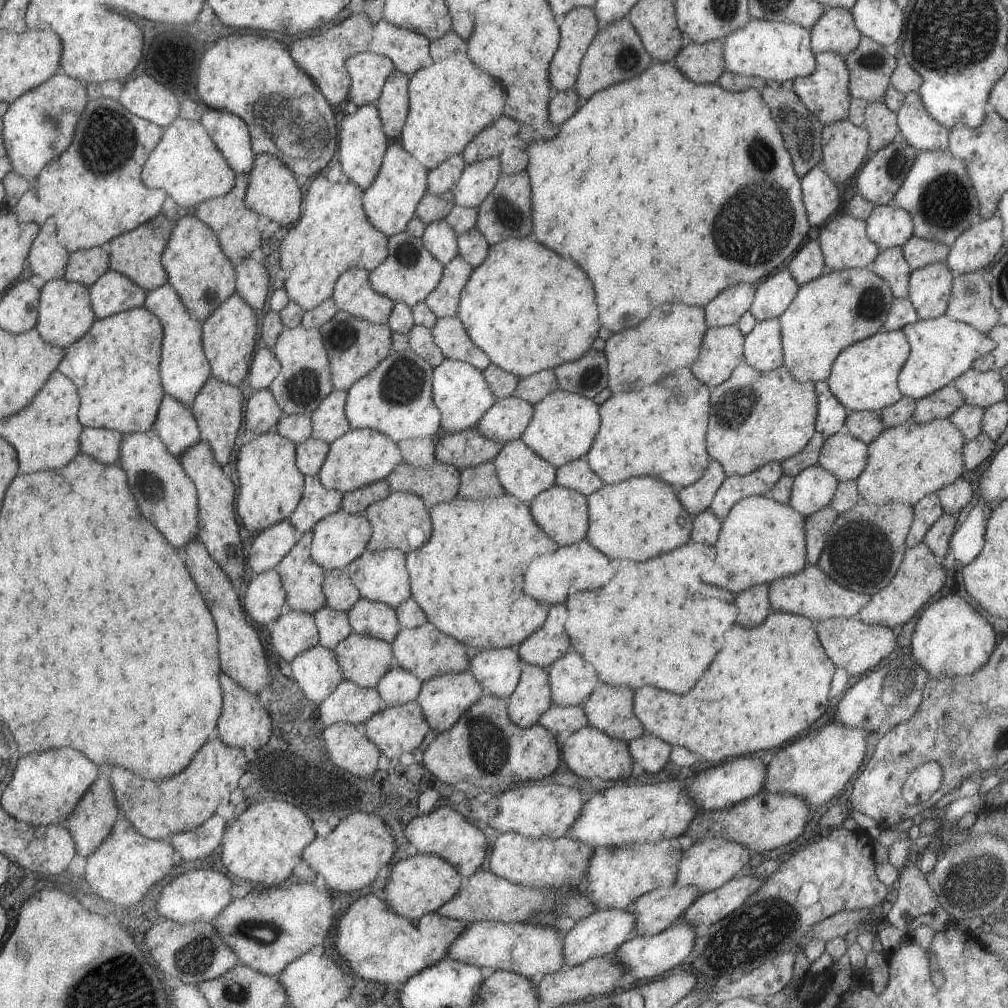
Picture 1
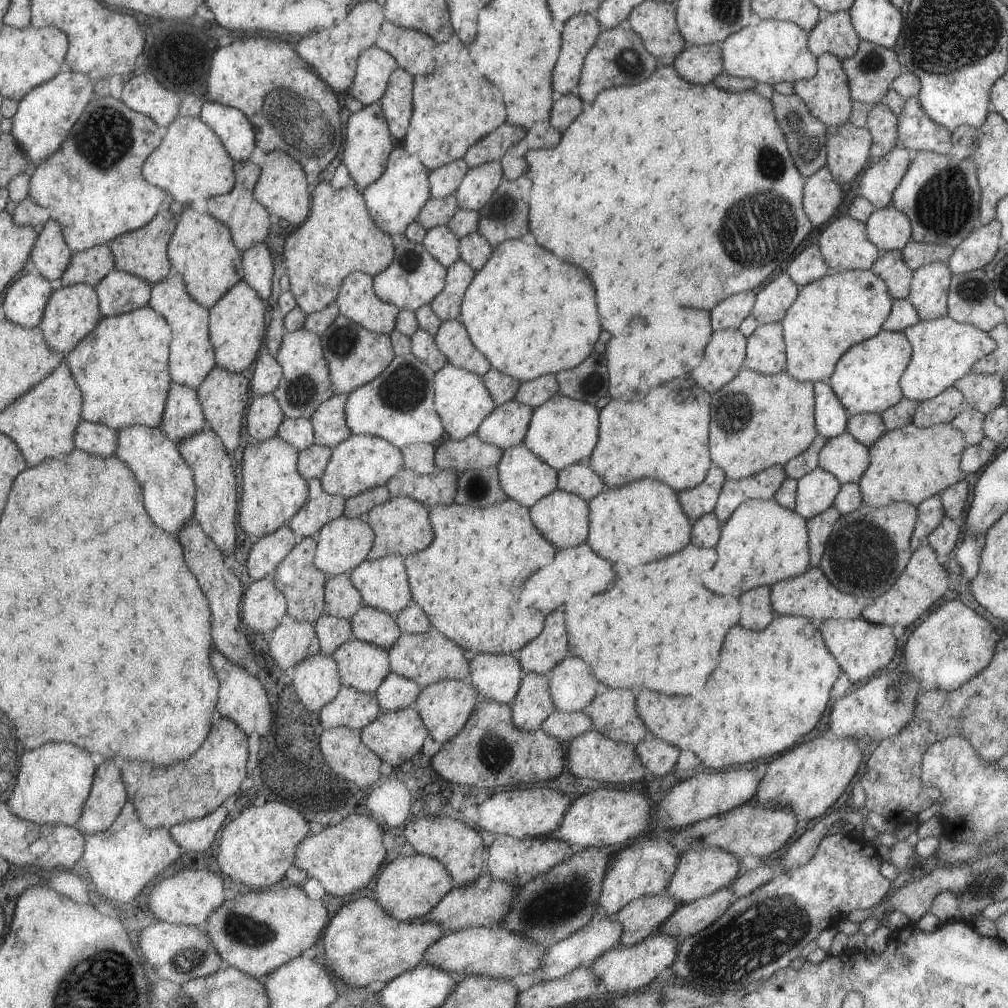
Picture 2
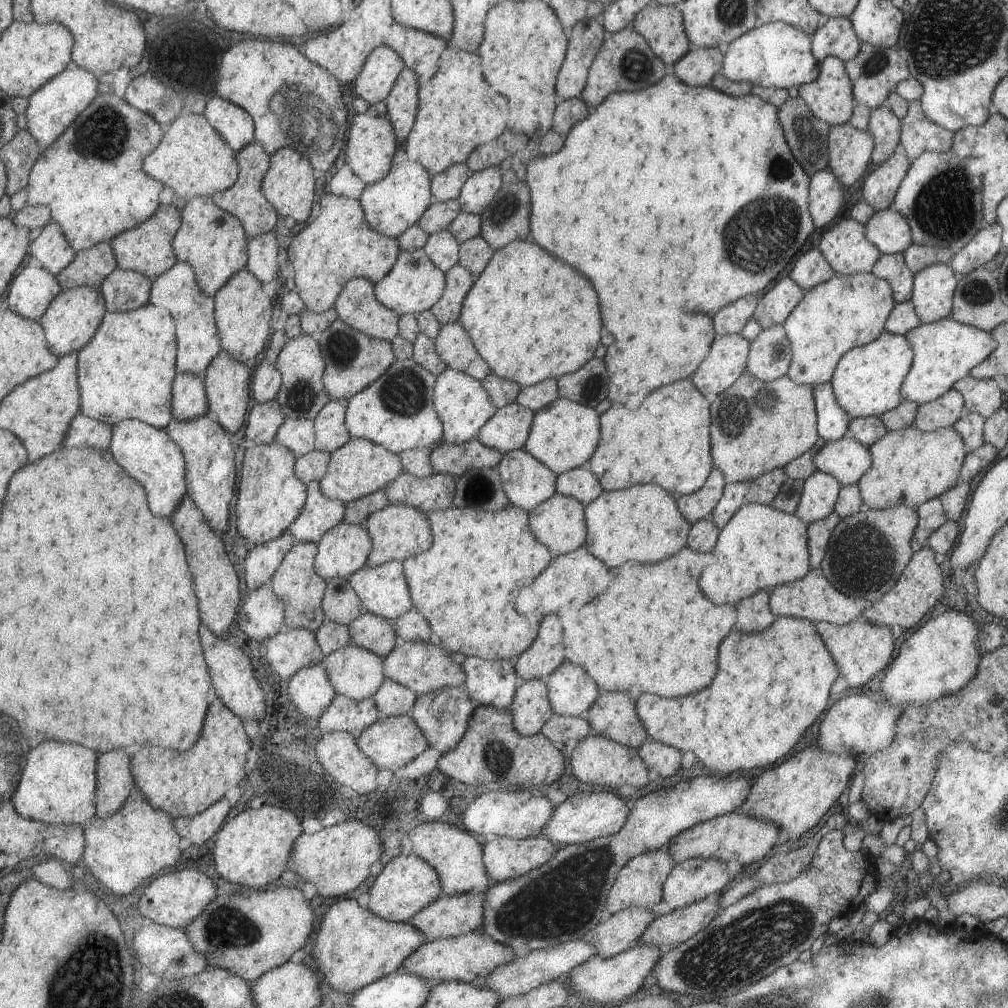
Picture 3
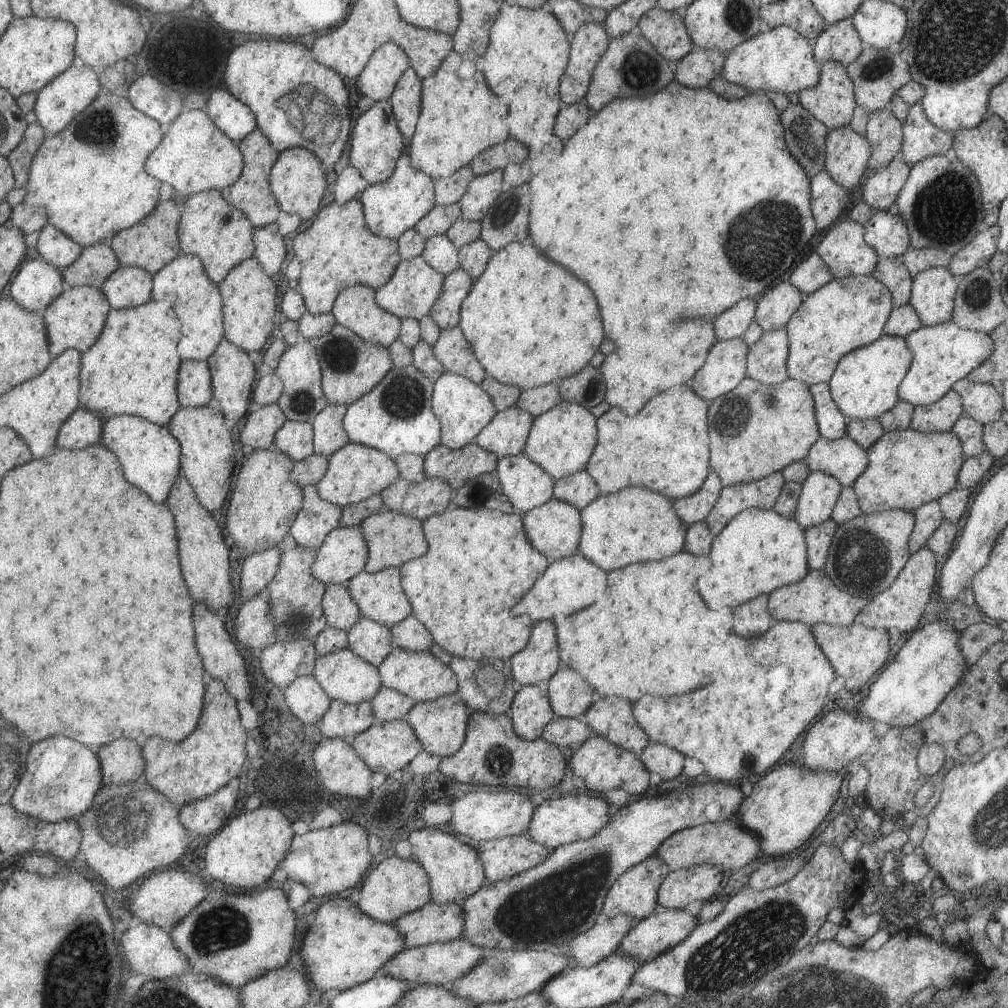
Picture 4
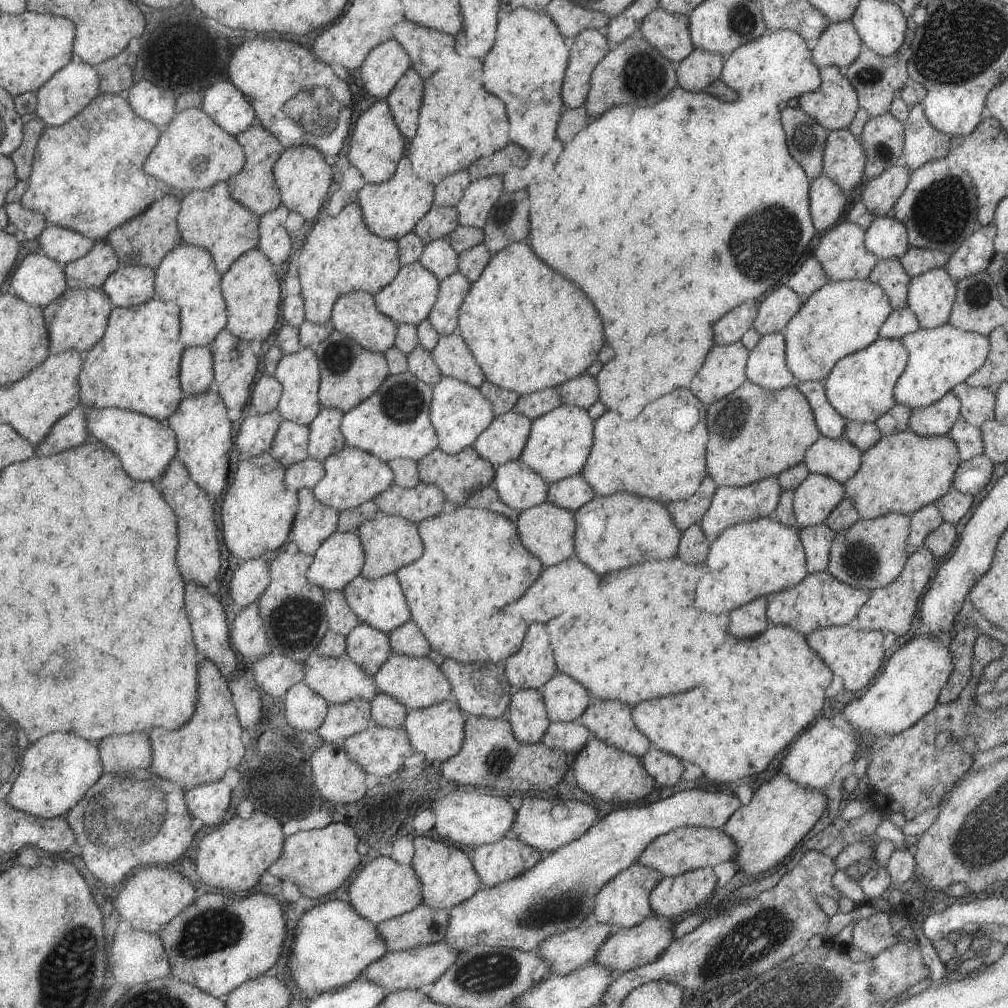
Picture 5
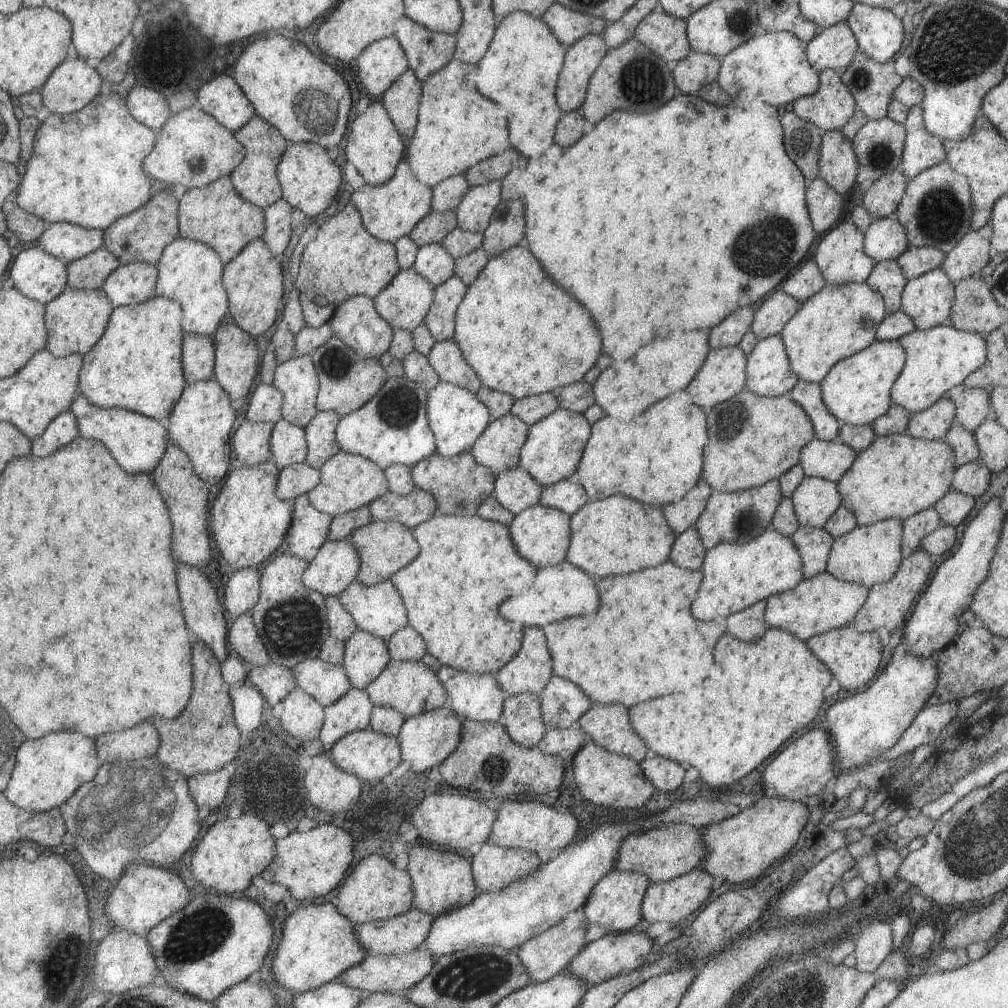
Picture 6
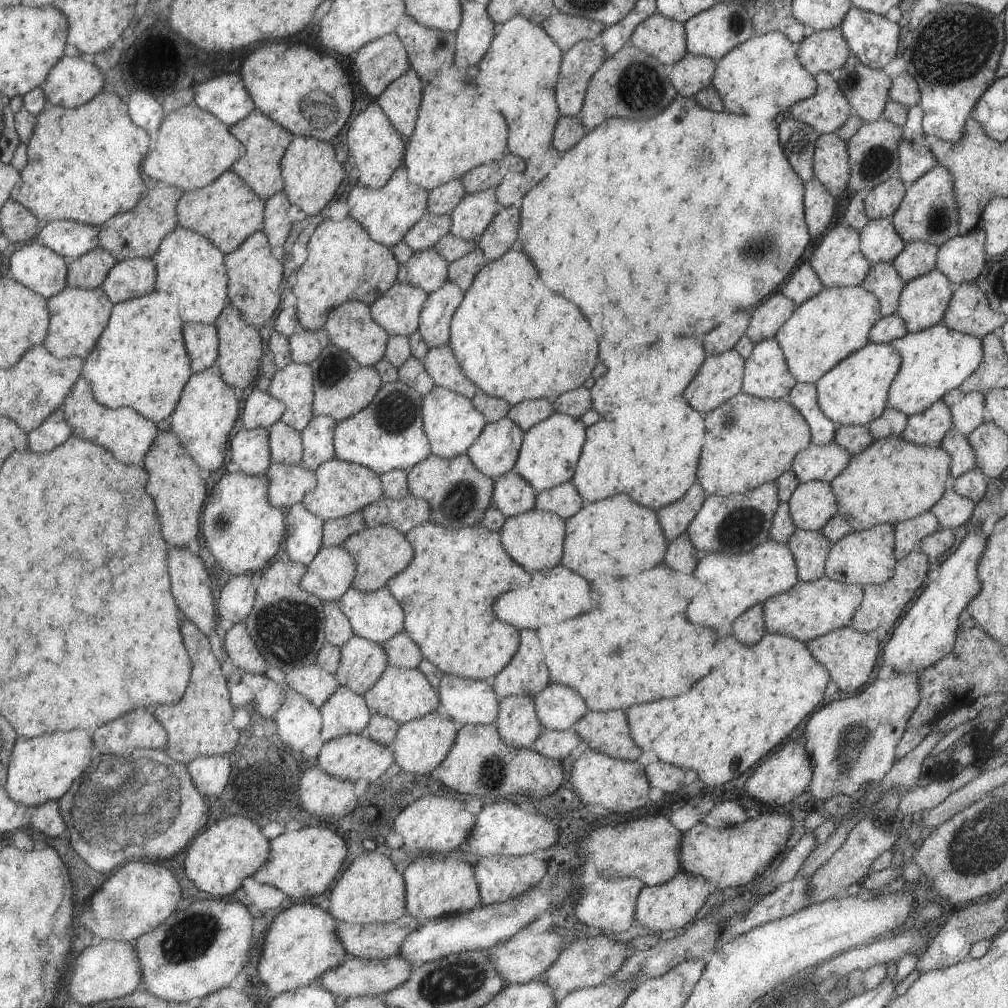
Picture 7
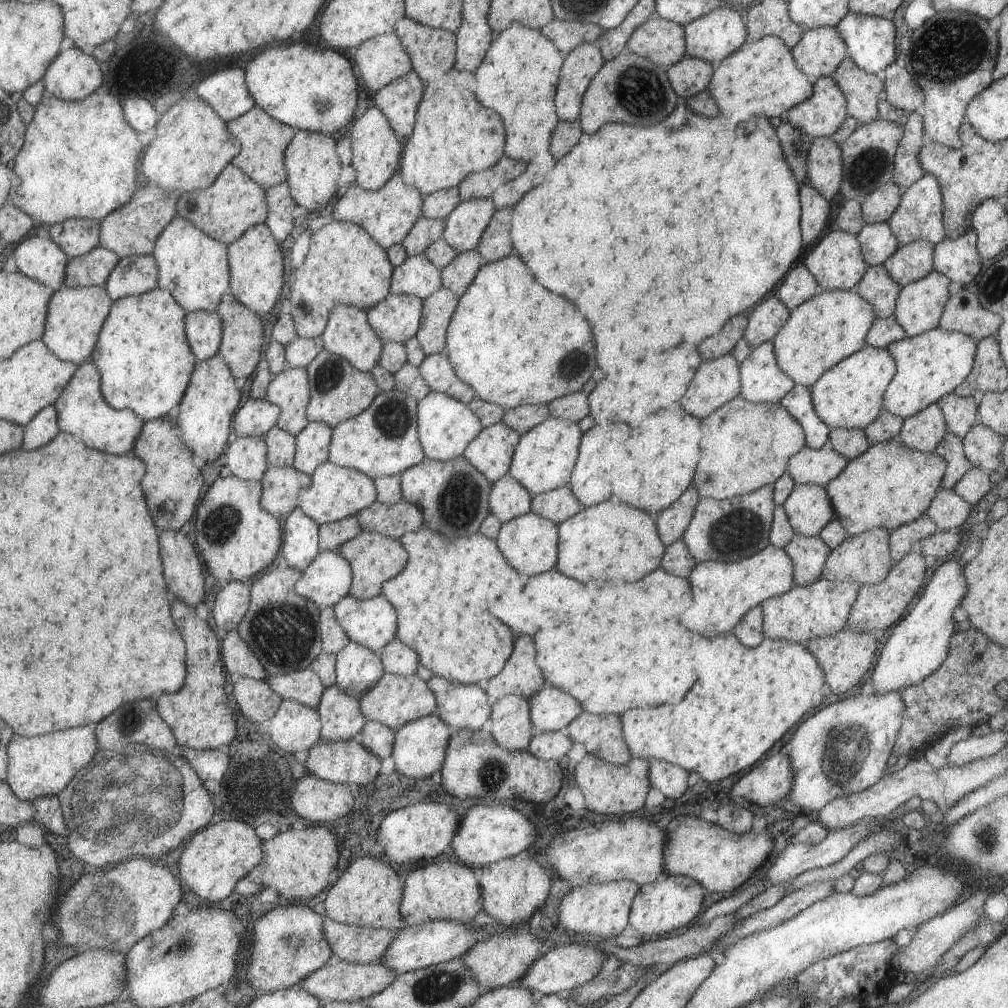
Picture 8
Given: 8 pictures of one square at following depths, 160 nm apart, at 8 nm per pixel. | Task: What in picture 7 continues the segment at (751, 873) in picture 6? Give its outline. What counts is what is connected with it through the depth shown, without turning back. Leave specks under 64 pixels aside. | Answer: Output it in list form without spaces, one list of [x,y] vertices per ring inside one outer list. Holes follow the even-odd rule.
[[[787,811],[761,814],[759,818],[722,829],[699,822],[682,832],[678,846],[679,866],[683,871],[713,882],[717,888],[747,889],[767,875],[769,864],[785,850],[790,824]]]

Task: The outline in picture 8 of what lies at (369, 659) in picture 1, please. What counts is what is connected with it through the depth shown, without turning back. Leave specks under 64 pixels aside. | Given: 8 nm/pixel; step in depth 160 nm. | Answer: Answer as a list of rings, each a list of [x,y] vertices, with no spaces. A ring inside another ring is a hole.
[[[309,666],[293,670],[293,672],[266,677],[265,682],[283,700],[289,699],[312,709],[317,708],[321,693],[325,688]]]

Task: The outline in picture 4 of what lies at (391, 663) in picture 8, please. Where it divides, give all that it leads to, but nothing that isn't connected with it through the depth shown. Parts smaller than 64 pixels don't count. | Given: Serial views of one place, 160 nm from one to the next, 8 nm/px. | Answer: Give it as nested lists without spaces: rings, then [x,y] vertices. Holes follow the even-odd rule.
[[[413,616],[405,617],[401,622],[390,626],[391,646],[413,652],[430,652],[434,640],[432,634]]]

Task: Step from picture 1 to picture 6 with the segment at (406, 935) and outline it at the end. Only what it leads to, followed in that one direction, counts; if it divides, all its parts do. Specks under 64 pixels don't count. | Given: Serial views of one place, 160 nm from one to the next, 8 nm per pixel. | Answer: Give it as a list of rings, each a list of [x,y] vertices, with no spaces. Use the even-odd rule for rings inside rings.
[[[330,902],[309,906],[291,912],[283,921],[281,940],[271,956],[273,984],[281,986],[285,996],[307,992],[337,978],[346,968],[361,962],[365,951],[354,937],[354,925]]]

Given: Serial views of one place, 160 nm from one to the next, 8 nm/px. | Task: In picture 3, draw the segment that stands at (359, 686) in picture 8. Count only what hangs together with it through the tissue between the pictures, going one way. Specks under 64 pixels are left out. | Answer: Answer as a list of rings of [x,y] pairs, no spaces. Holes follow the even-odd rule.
[[[363,611],[348,624],[350,642],[366,651],[384,658],[393,650],[398,638],[387,619]]]

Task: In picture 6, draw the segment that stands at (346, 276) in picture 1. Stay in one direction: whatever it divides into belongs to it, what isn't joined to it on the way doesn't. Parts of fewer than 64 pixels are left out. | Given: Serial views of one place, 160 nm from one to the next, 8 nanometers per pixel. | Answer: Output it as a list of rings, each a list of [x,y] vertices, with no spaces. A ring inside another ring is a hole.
[[[355,295],[345,302],[336,305],[330,322],[333,336],[337,337],[345,346],[348,346],[359,358],[378,359],[388,350],[393,329],[383,320],[374,307],[373,299],[365,295]]]

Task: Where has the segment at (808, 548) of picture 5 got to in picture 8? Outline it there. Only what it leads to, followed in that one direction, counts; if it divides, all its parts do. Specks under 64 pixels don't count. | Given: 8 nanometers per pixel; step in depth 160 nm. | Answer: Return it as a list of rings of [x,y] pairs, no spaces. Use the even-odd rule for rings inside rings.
[[[793,535],[784,546],[793,565],[793,582],[805,586],[822,578],[830,548],[819,537]]]

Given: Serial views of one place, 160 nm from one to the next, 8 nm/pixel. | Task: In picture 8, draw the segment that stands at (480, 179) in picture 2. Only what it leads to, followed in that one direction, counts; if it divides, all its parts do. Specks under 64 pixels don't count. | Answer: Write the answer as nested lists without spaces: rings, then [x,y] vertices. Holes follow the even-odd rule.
[[[491,198],[459,202],[443,220],[442,239],[456,254],[475,249],[494,210]]]

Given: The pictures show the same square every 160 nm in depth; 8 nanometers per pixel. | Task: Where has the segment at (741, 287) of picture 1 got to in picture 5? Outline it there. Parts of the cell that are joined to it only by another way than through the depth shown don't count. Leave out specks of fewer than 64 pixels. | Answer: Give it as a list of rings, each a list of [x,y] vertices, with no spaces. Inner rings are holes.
[[[745,301],[731,310],[713,324],[715,345],[728,345],[737,342],[743,333],[752,326],[756,317],[757,306],[754,301]]]

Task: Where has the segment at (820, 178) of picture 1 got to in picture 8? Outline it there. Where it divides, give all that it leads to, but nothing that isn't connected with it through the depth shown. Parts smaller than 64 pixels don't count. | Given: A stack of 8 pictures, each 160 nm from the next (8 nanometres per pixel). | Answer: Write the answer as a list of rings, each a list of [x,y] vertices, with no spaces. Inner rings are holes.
[[[807,182],[798,188],[800,202],[800,233],[804,246],[819,240],[829,218],[829,203]]]

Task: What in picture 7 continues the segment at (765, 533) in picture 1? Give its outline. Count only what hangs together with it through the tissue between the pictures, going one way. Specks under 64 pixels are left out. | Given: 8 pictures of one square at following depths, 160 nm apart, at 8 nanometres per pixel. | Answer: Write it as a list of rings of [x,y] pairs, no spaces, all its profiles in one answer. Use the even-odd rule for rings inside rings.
[[[769,538],[743,554],[703,554],[692,575],[707,588],[707,592],[699,590],[690,600],[685,618],[695,626],[713,628],[719,636],[729,635],[731,623],[750,606],[763,604],[770,596],[789,590],[798,581],[797,567],[787,545]]]

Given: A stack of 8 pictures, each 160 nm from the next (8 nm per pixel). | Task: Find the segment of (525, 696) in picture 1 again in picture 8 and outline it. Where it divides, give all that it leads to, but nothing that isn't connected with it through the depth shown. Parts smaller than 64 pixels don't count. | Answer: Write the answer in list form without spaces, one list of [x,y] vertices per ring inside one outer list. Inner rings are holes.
[[[503,695],[490,707],[486,729],[499,748],[527,751],[532,737],[528,699]]]

